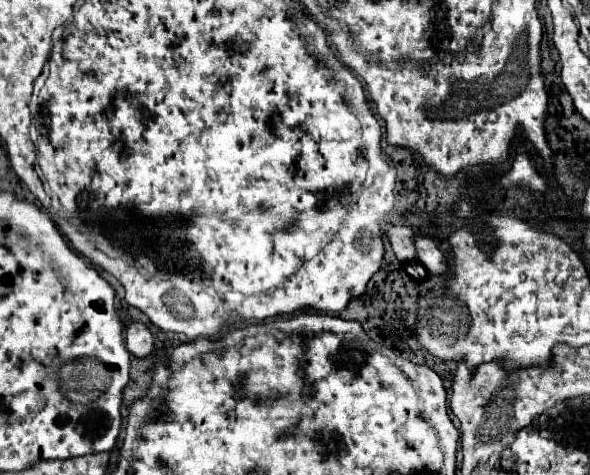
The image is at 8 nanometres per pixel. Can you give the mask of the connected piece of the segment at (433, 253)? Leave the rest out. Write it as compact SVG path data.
M417 237L417 255L419 263L431 273L431 275L445 275L447 273L447 261L439 247L429 237Z

